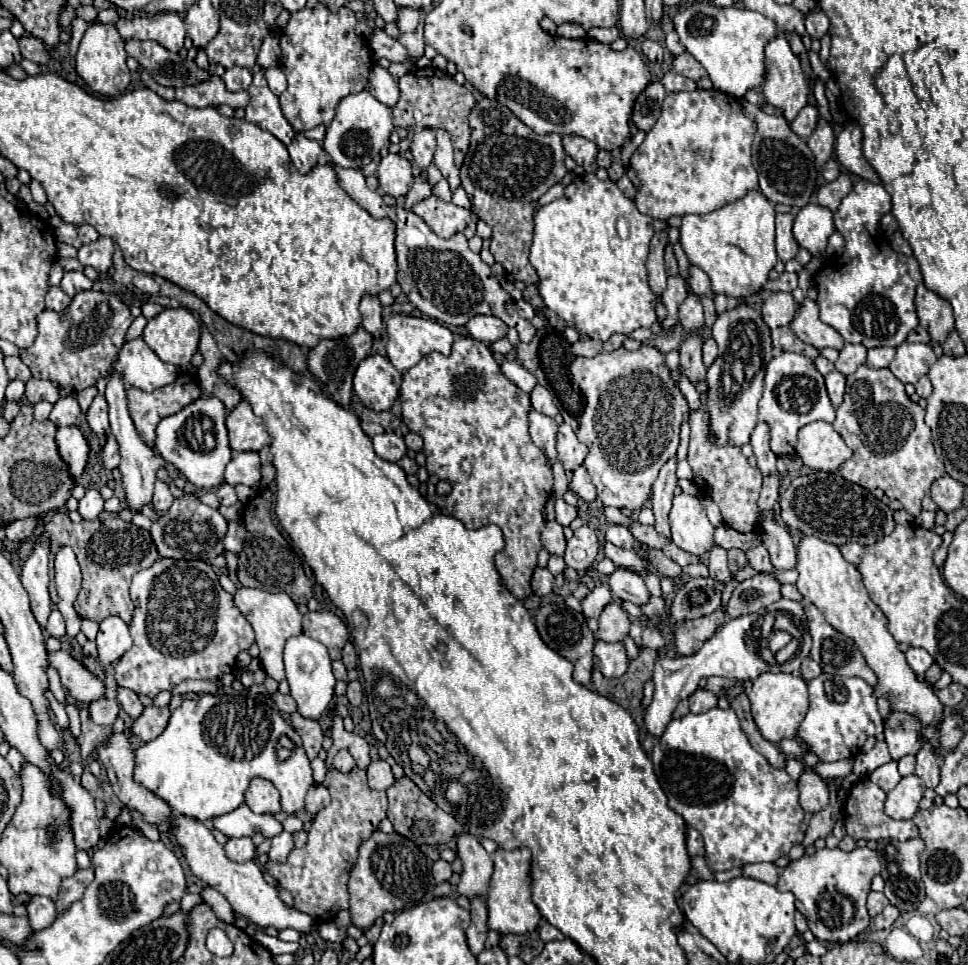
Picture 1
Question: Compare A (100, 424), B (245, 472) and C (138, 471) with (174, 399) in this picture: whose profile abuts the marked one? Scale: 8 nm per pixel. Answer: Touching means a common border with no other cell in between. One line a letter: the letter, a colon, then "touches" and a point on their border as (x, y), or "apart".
A: apart
B: apart
C: touches (133, 421)

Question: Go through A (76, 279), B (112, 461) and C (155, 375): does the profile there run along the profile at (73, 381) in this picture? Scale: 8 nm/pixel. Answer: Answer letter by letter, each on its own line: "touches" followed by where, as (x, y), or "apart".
A: touches (82, 291)
B: apart
C: touches (117, 353)

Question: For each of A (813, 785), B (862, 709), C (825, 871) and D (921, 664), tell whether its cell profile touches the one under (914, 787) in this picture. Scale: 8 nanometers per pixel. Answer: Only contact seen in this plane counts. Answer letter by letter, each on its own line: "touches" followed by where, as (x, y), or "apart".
A: apart
B: apart
C: apart
D: apart

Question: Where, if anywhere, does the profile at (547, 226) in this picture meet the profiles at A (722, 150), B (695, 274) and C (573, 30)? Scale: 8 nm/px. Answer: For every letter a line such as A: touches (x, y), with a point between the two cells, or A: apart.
A: touches (640, 211)
B: apart
C: apart

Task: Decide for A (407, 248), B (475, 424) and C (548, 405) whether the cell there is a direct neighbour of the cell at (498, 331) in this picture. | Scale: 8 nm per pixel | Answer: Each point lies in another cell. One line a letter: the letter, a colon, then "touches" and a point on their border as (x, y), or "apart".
A: touches (490, 315)
B: touches (478, 340)
C: apart

